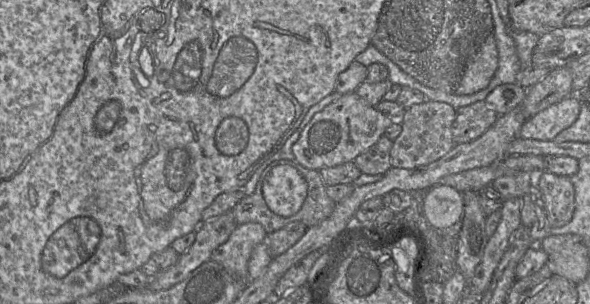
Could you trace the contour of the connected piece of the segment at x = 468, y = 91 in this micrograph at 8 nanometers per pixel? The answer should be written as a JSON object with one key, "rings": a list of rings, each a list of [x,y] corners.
{"rings":[[[494,33],[490,34],[469,59],[456,95],[472,95],[485,89],[498,68],[498,50]]]}

